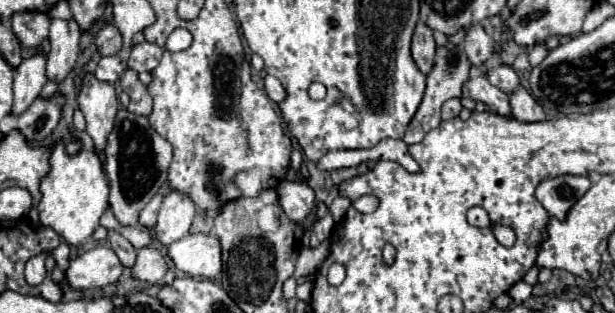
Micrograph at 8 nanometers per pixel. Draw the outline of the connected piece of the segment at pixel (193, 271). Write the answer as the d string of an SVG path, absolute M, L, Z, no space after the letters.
M189 233L169 245L169 257L191 277L215 279L221 273L221 245L215 235Z

